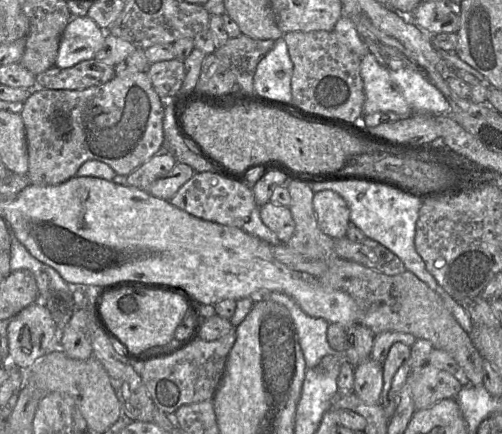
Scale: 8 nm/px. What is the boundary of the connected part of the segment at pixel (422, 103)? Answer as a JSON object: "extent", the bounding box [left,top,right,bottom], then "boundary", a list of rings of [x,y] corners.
{"extent":[360,52,450,118],"boundary":[[[369,52],[361,60],[360,73],[364,83],[365,101],[363,116],[375,112],[394,112],[401,118],[413,114],[448,114],[450,105],[438,90],[418,68],[405,67],[397,71],[382,66]]]}

